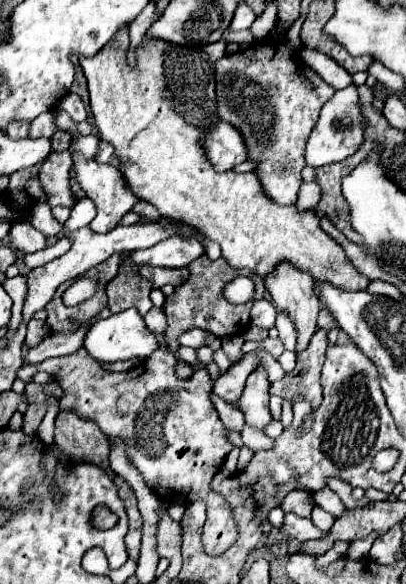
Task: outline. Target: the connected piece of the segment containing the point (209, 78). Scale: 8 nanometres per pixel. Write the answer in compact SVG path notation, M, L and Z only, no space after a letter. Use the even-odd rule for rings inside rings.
M127 29L125 33L117 33L117 37L111 39L109 45L105 45L97 55L93 57L81 57L81 67L83 67L83 73L87 77L87 87L89 87L89 101L91 101L91 113L93 113L93 119L95 119L95 127L97 127L97 133L103 141L111 143L115 147L115 157L119 159L119 171L125 175L125 183L127 187L133 191L135 197L151 203L157 207L157 211L165 217L165 219L173 219L173 221L183 221L187 225L193 225L195 229L201 229L201 233L205 233L211 241L219 243L221 245L221 253L223 253L223 259L235 267L235 269L241 269L241 267L247 267L247 269L253 269L257 275L265 277L275 263L279 261L291 261L295 263L297 267L301 269L307 269L311 271L313 279L315 281L327 281L331 285L337 285L339 289L347 289L347 291L363 291L369 283L367 277L363 277L361 273L357 273L351 265L351 261L345 257L345 251L341 249L341 245L337 245L337 241L333 241L321 227L319 227L319 217L315 215L315 211L299 211L295 209L295 205L291 207L283 207L283 205L277 205L263 189L261 181L259 181L259 175L257 173L235 173L235 171L215 171L207 153L205 153L205 147L203 147L203 141L207 137L207 133L211 129L215 129L215 125L221 121L217 117L217 95L215 95L215 63L225 57L225 41L217 41L213 45L205 45L205 47L179 47L179 45L167 45L165 41L143 41L139 47L137 47L137 67L131 69L127 65L127 59L125 59L125 53L127 53L127 47L129 47L129 37L127 37Z

